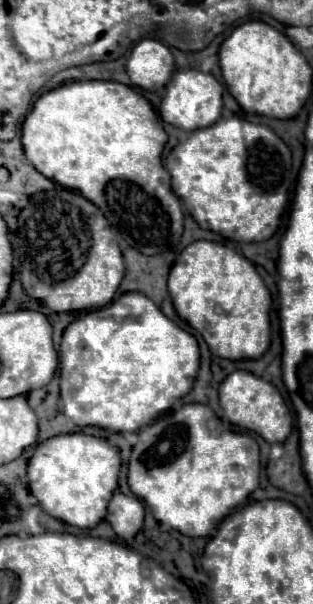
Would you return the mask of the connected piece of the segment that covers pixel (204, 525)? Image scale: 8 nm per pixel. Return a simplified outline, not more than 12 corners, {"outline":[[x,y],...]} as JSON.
{"outline":[[205,404],[141,428],[131,492],[209,536],[259,486],[259,444]]}

